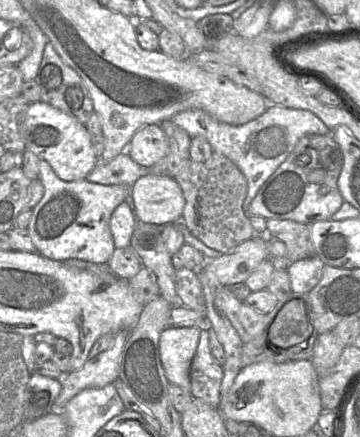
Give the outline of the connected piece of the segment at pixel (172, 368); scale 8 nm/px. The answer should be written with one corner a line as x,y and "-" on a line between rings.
169,327
160,333
159,354
168,381
191,391
190,368
202,329
199,327

